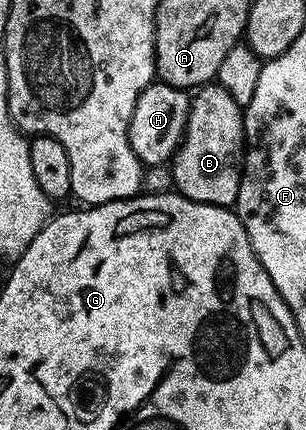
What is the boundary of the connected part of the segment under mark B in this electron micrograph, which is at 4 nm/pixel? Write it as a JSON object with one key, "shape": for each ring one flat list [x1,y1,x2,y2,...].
{"shape":[[206,84,192,95,189,103,189,115,185,125,185,136,177,149,171,163,173,168,173,185,176,193,182,194,203,204,212,206,236,207,241,183,241,168,245,161,245,116,243,108,235,100,231,100,231,92,227,92,216,84]]}

